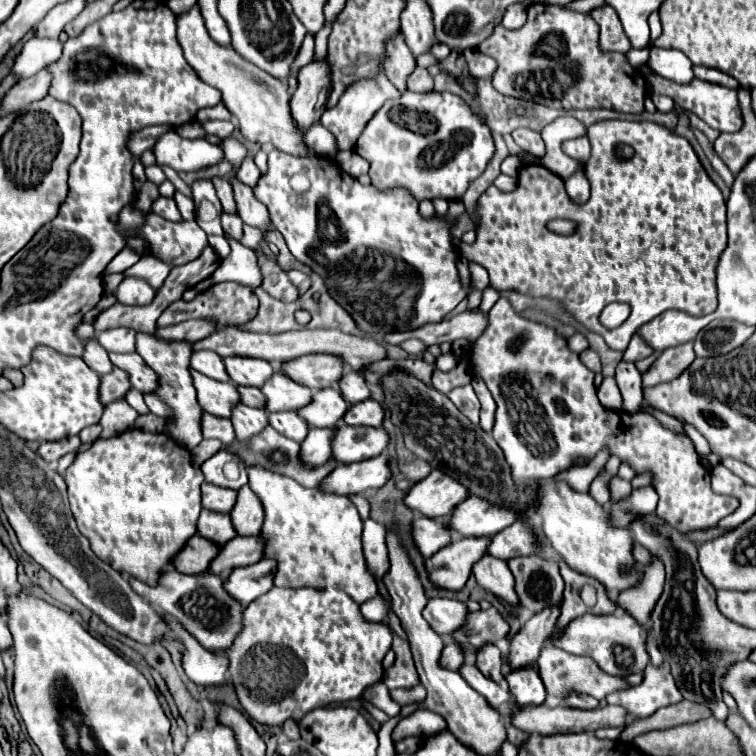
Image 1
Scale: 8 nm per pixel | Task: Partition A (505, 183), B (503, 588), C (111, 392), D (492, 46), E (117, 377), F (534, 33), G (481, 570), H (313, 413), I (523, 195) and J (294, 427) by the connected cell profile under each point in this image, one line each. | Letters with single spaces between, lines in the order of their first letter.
A
B G
C E
D F
H
I
J

